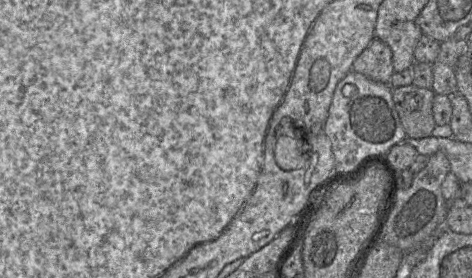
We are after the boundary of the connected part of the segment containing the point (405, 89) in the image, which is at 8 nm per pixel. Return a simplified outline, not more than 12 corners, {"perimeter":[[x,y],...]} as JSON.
{"perimeter":[[413,84],[392,89],[407,138],[432,135],[434,91]]}

